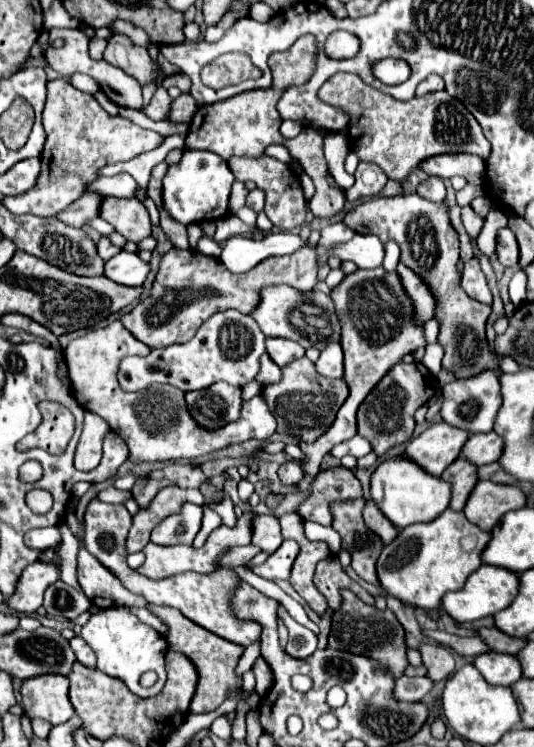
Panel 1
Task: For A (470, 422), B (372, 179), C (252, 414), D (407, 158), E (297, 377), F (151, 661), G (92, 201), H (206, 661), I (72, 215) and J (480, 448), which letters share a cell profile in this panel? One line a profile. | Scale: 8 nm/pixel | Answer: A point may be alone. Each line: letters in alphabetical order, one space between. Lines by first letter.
A
B
C
D
E
F
G I
H
J

